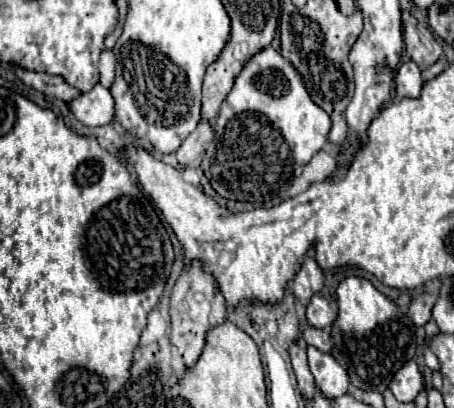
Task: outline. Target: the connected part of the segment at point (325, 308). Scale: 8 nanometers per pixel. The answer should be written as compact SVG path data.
M314 295L306 307L306 319L316 329L330 329L336 319L336 311L322 295Z

